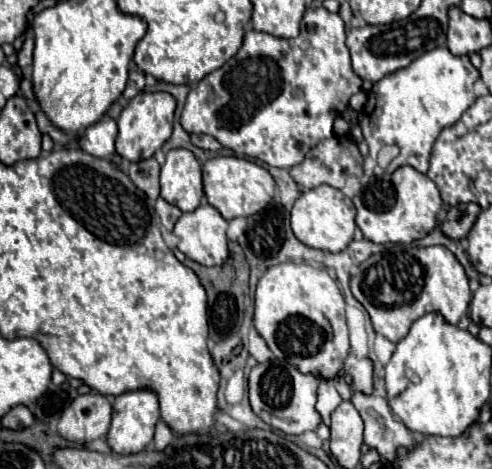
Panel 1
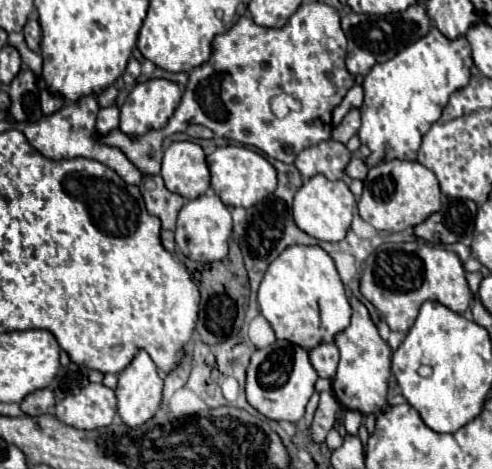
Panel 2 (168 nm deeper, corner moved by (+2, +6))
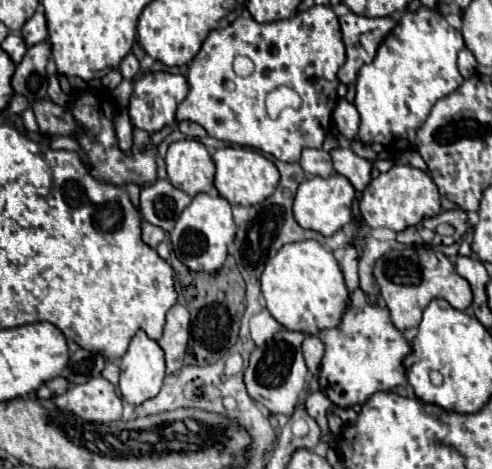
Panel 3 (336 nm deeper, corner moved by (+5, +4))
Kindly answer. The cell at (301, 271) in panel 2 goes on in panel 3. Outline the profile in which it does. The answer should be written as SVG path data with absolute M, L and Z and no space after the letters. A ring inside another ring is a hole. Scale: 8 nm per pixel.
M315 240L285 244L265 266L265 270L261 274L261 292L263 292L265 306L271 312L271 316L285 330L295 330L301 334L317 334L325 328L335 328L337 324L341 324L341 316L347 310L347 298L349 298L349 292L347 292L345 280L343 280L343 272L339 268L333 252L323 248Z

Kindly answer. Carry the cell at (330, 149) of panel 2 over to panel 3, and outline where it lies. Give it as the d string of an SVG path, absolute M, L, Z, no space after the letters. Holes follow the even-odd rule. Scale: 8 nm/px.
M305 148L299 160L301 168L305 174L311 176L331 176L333 174L333 164L331 164L331 154L325 150L315 150L315 148Z

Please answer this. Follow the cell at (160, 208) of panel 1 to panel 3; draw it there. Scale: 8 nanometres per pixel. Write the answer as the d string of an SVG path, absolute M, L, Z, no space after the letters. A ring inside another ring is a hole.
M157 178L149 188L141 188L139 210L149 224L171 232L189 202L191 198L183 190L171 186L169 180Z

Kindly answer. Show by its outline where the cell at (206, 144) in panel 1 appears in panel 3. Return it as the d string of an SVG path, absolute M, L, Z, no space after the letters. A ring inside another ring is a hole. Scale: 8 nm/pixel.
M179 122L179 132L183 132L187 138L203 138L203 136L207 136L207 132L195 122Z

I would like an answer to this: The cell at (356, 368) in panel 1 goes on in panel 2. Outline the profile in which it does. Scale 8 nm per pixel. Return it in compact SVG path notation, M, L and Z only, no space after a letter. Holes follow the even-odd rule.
M354 296L350 304L354 310L352 322L334 338L334 344L340 350L340 362L338 362L336 376L332 380L332 392L340 402L340 406L344 406L346 410L358 410L362 414L378 412L388 404L386 392L388 392L388 380L392 376L392 370L390 370L392 350L388 342L382 340L376 324L368 314L368 308Z

